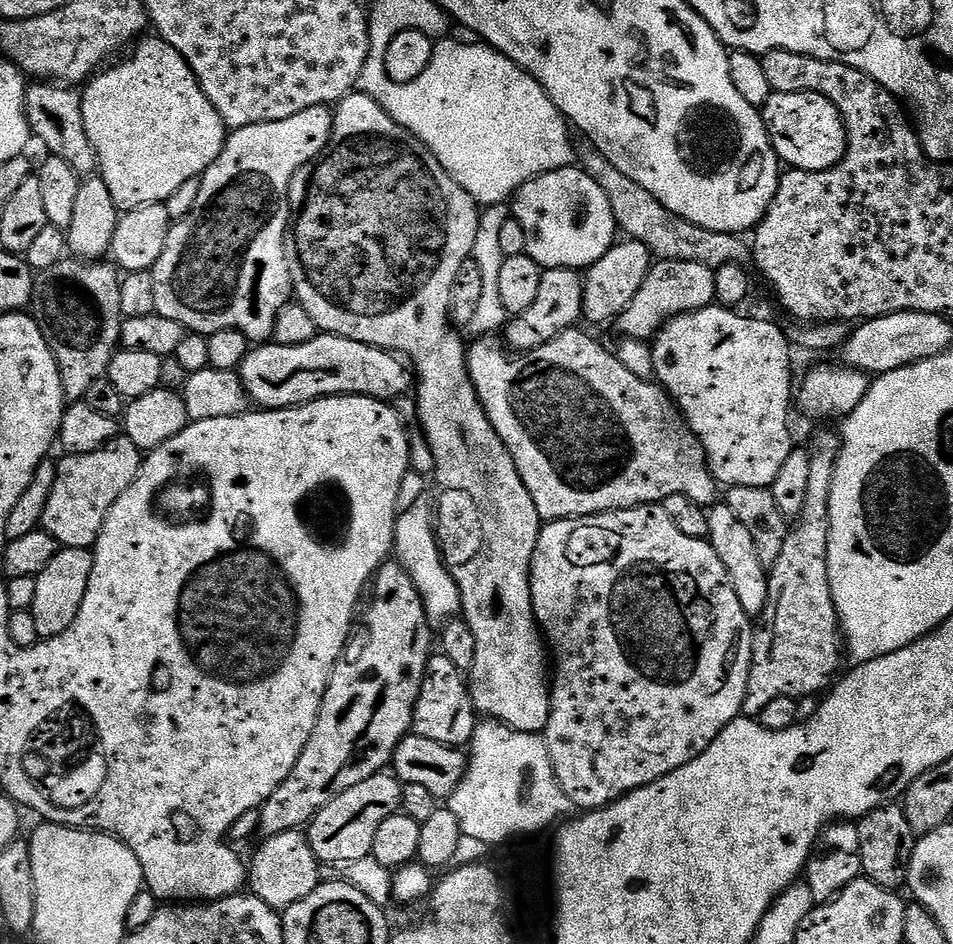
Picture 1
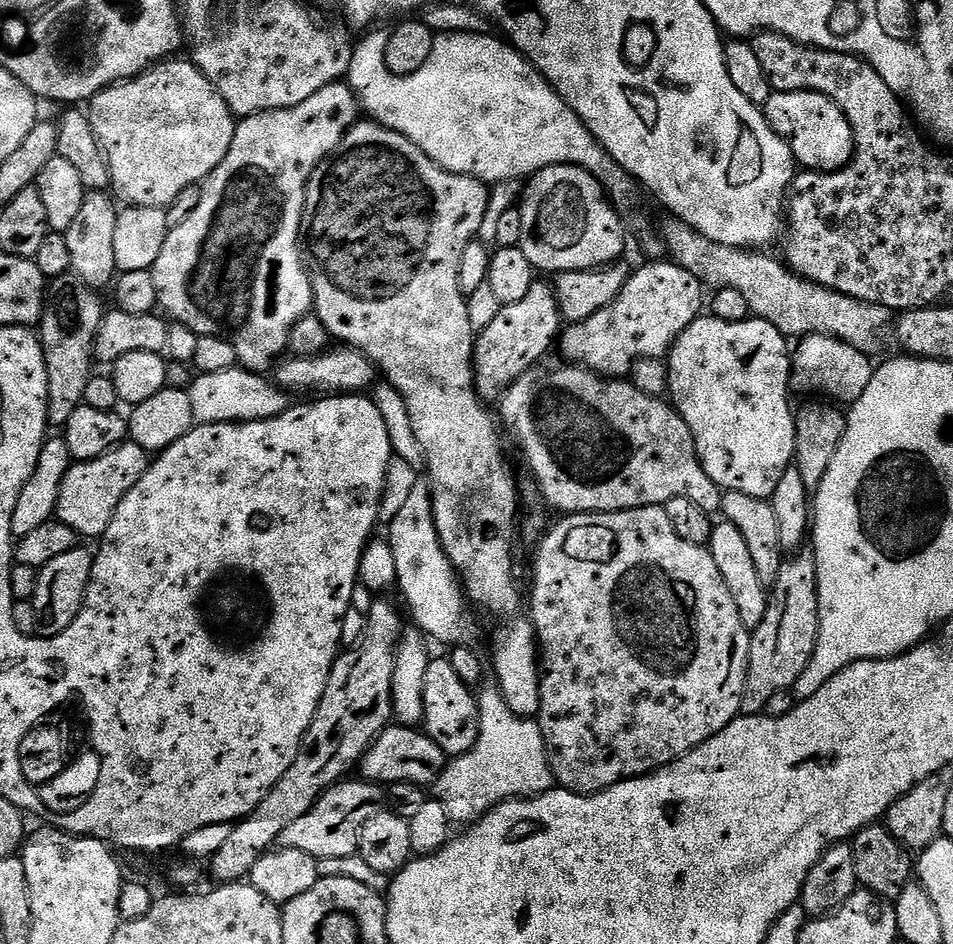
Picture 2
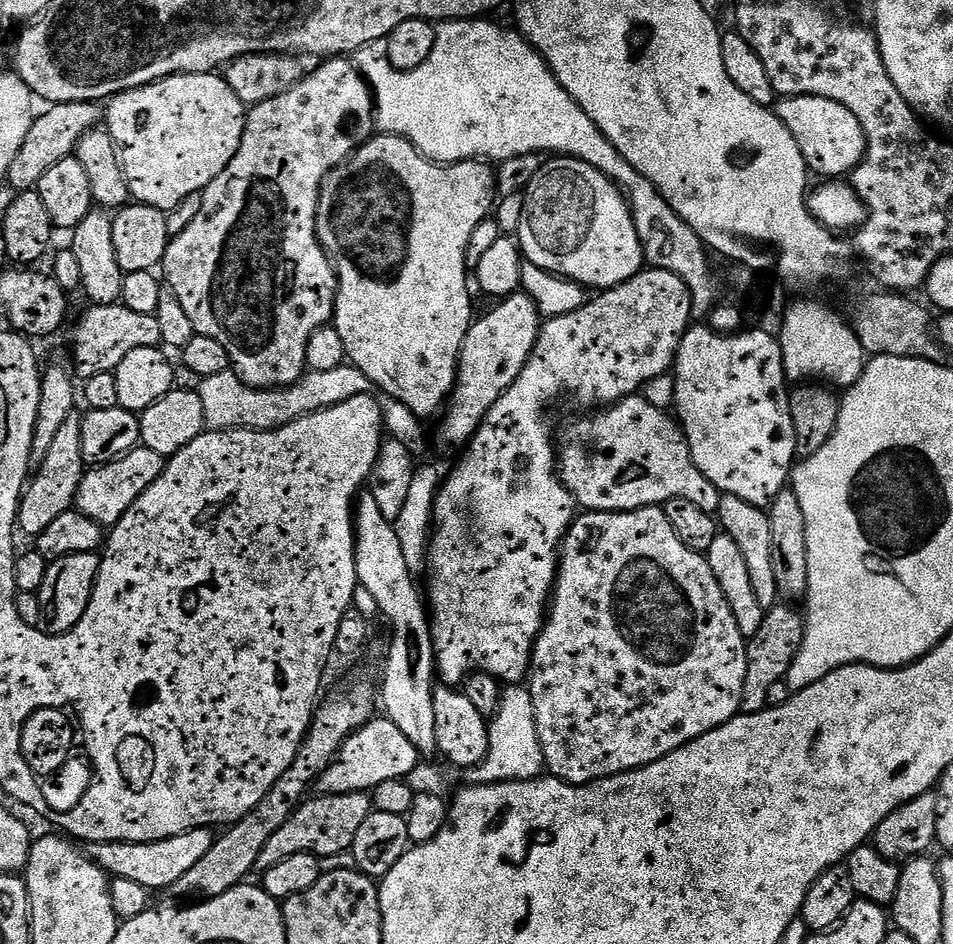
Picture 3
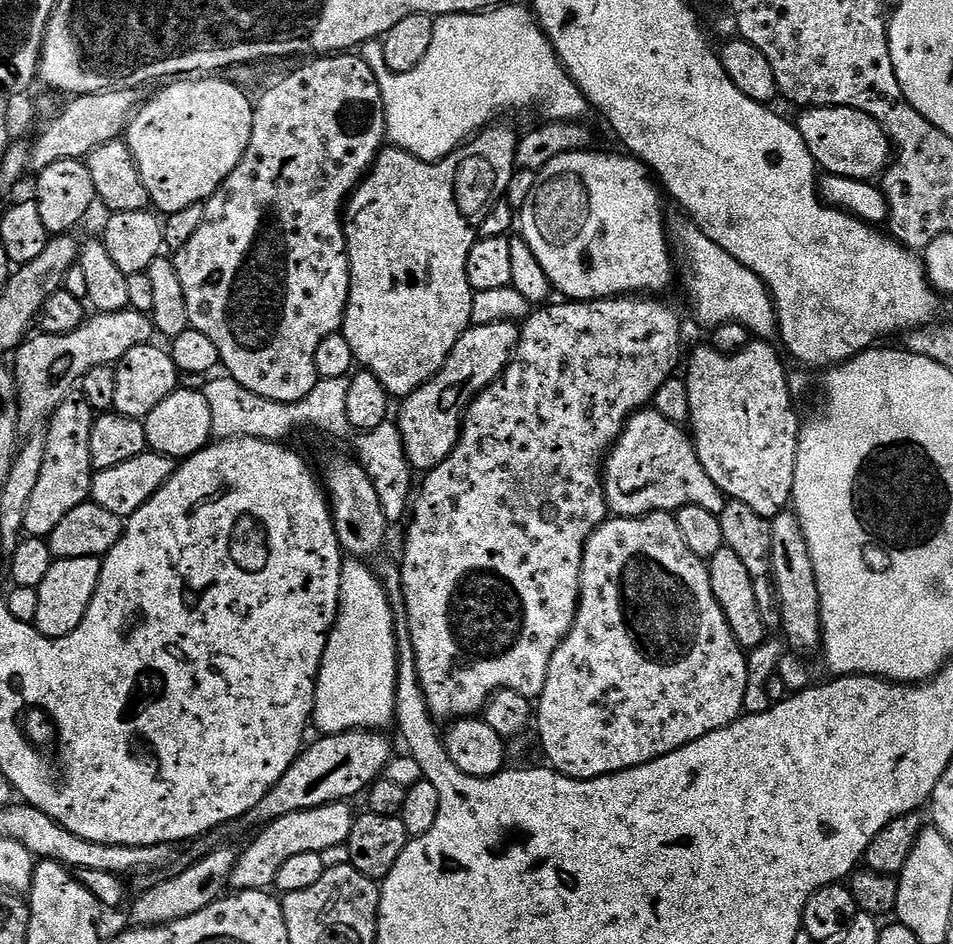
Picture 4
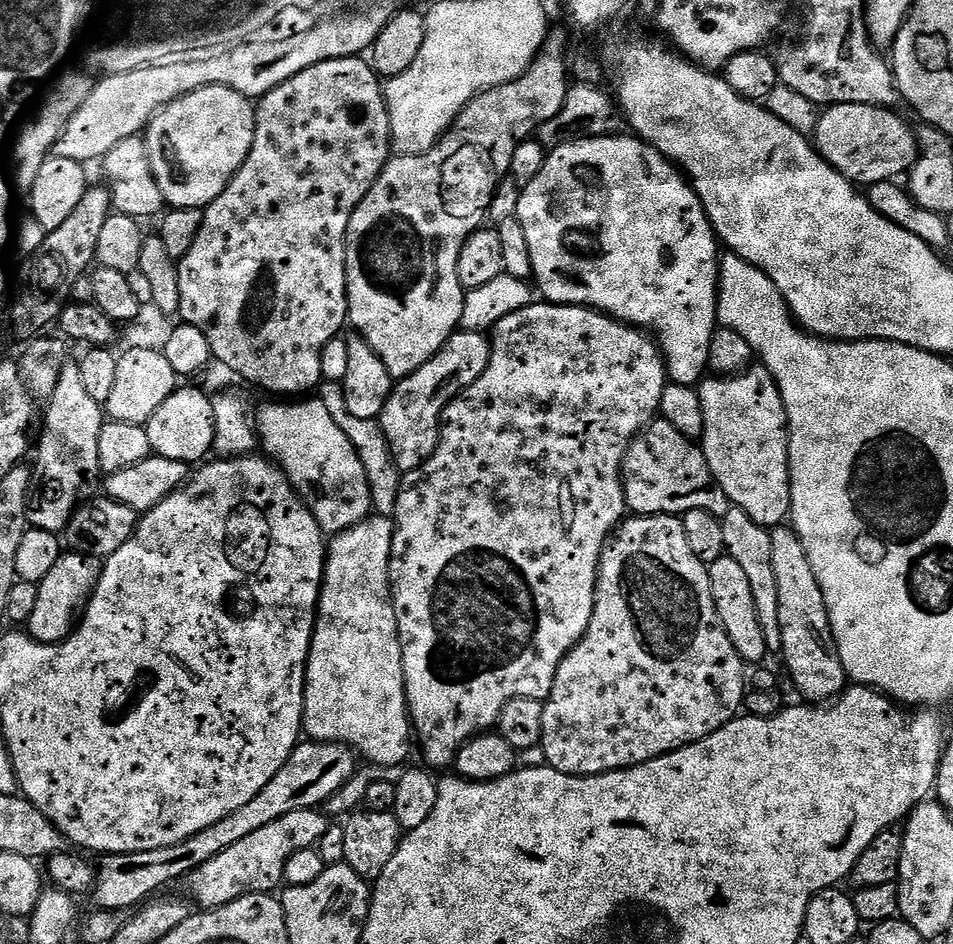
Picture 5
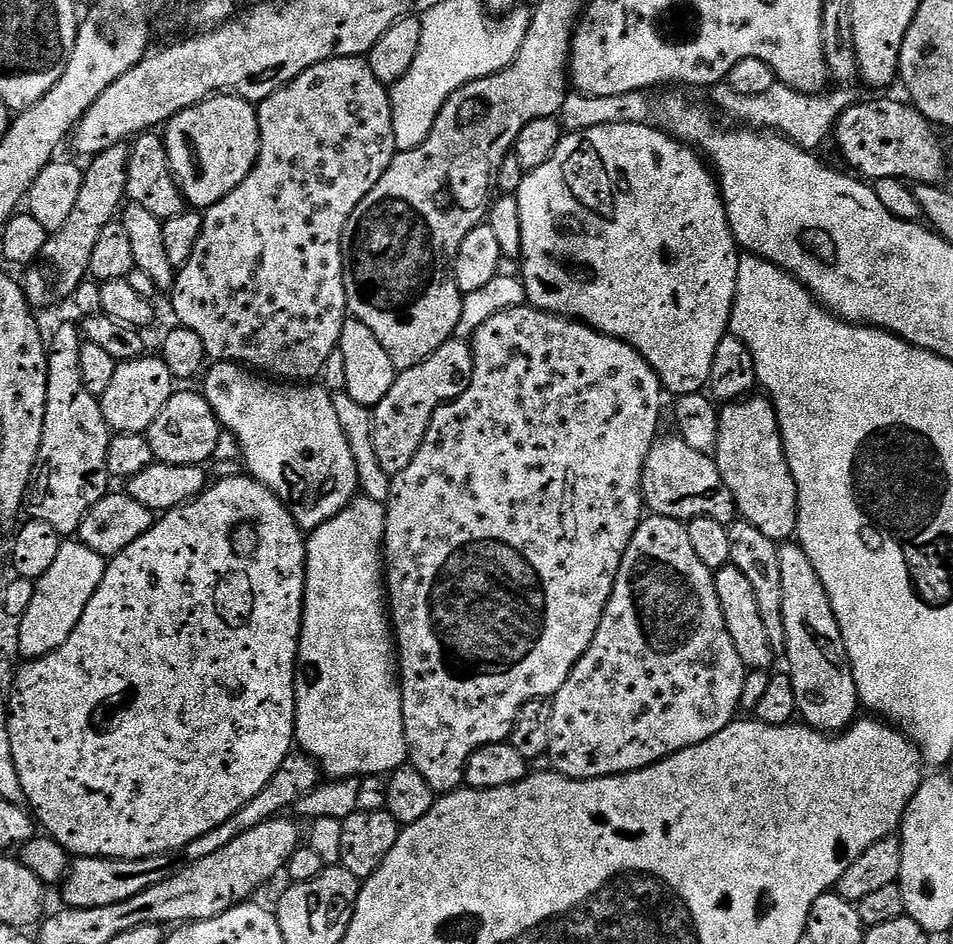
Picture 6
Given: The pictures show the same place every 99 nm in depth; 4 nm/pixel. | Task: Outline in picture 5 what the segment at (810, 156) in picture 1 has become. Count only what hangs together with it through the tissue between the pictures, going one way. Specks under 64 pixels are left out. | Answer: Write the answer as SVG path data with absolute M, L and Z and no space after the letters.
M833 104L825 107L819 113L814 131L814 147L834 171L852 184L871 186L887 180L895 181L911 172L920 156L917 133L914 128L912 132L911 126L898 113L890 108L865 104Z

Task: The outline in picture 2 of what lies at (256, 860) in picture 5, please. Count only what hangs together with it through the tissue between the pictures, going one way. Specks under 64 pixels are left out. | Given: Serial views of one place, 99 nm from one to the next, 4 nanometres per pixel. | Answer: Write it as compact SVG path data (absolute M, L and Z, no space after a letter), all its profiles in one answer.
M363 778L345 779L324 792L316 804L302 818L296 819L286 830L282 830L279 847L302 850L313 856L317 862L326 858L346 858L359 853L362 828L374 814L378 814L386 804L386 792L381 785Z

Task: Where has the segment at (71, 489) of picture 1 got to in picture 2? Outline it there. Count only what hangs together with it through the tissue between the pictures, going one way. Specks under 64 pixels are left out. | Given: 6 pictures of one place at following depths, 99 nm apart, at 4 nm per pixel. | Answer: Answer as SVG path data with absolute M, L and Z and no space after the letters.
M131 442L119 444L114 450L102 454L102 458L73 463L72 469L62 480L55 519L70 526L77 537L103 536L114 518L114 510L118 510L118 502L122 502L122 498L126 498L126 494L130 494L130 490L138 486L149 463L150 453Z

